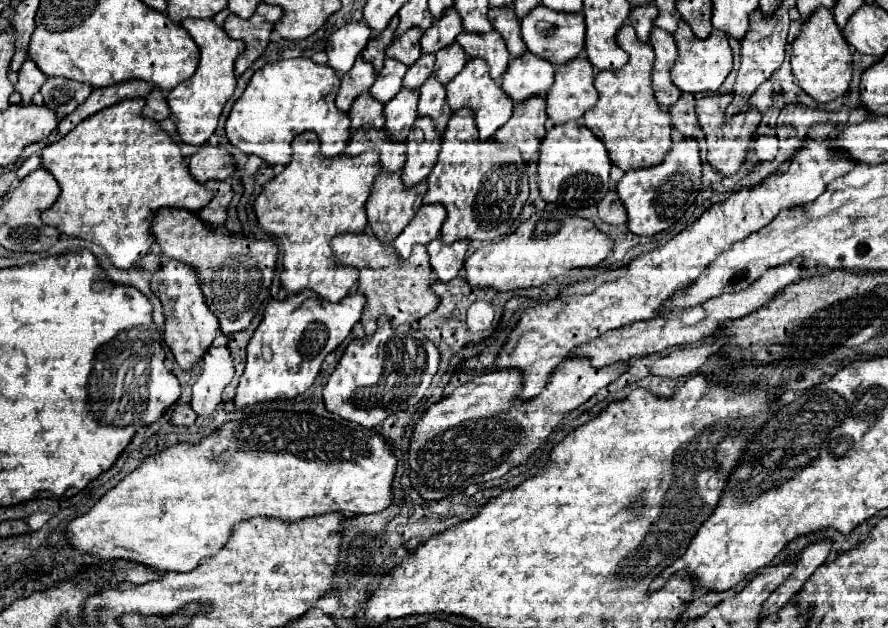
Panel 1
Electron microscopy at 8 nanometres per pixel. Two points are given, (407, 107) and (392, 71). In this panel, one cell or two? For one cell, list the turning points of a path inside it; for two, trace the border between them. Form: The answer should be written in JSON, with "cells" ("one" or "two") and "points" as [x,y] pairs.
{"cells":"two","points":[[384,105],[387,104],[389,100],[392,100],[396,95],[398,95],[398,93],[402,90],[403,87]]}

